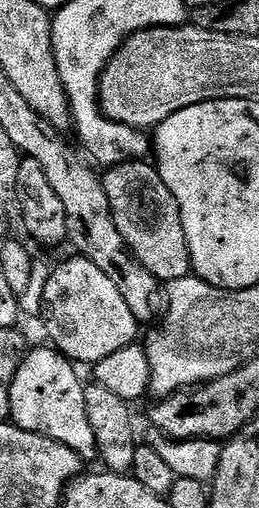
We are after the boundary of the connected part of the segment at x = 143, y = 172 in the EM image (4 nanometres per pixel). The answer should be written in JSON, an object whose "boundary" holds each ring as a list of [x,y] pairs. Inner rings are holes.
{"boundary":[[[130,160],[122,162],[120,166],[111,166],[104,171],[101,183],[107,192],[107,200],[111,208],[111,216],[119,236],[123,236],[129,253],[137,259],[151,276],[155,276],[158,283],[171,284],[180,278],[188,278],[191,274],[189,261],[189,249],[187,248],[187,236],[183,232],[181,213],[177,207],[175,196],[163,184],[163,180],[157,175],[152,165],[148,166],[145,160]]]}

